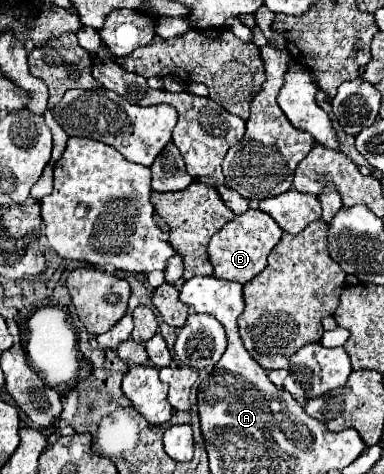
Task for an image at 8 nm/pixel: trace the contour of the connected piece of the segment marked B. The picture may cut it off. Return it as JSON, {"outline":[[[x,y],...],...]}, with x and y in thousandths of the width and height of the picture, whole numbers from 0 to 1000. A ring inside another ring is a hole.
{"outline":[[[651,437],[635,454],[609,458],[568,492],[552,496],[542,513],[542,546],[557,563],[557,584],[641,601],[672,576],[682,576],[682,568],[693,563],[693,546],[714,525],[714,517],[729,508],[729,500],[734,483],[724,479],[724,470],[714,470],[714,462],[688,445],[677,445],[672,437],[661,441]]]}

